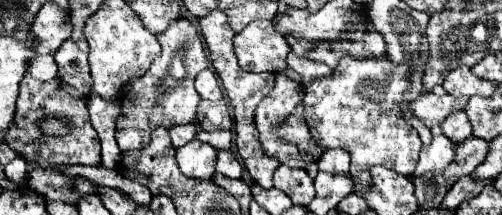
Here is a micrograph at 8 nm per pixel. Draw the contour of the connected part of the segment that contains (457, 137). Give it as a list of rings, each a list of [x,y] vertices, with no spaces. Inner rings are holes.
[[[454,111],[452,115],[448,115],[448,119],[442,121],[442,131],[456,143],[468,139],[468,135],[472,135],[472,125],[468,123],[466,111]]]

